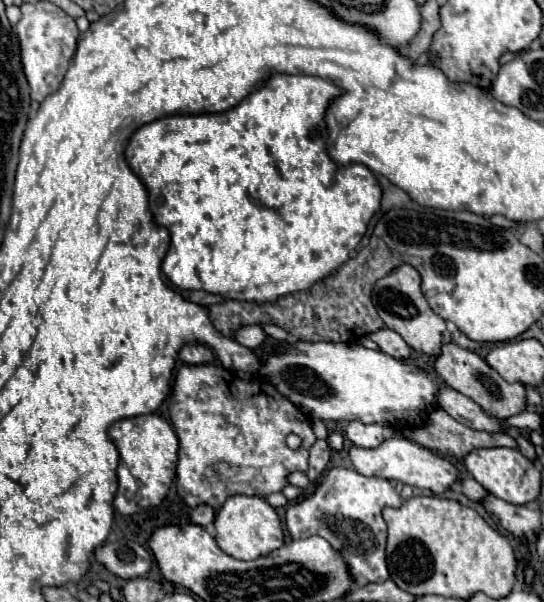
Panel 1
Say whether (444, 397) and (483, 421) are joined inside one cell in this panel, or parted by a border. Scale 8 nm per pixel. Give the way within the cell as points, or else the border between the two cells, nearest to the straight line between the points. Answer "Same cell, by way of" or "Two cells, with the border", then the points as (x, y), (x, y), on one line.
Same cell, by way of (471, 415)

